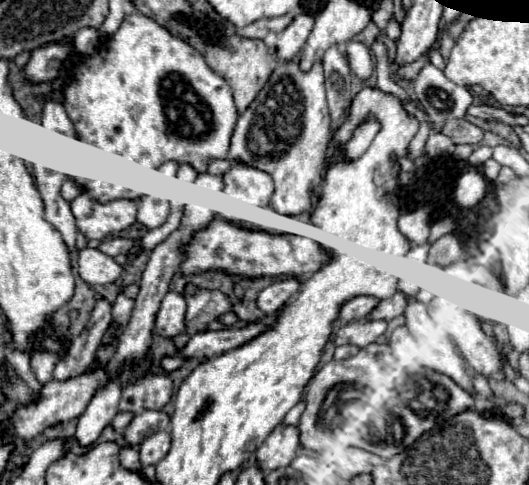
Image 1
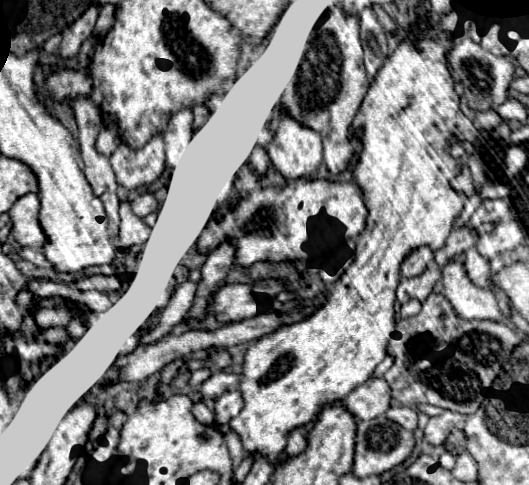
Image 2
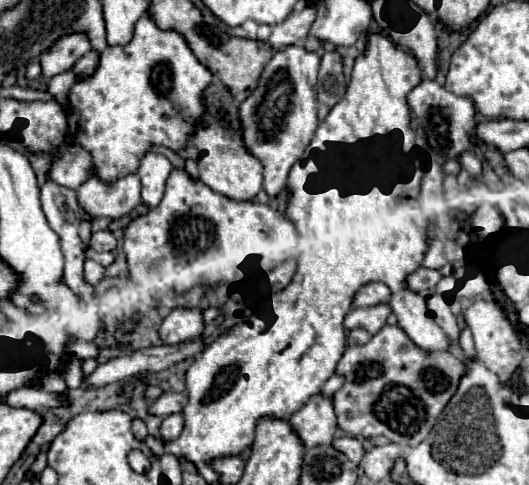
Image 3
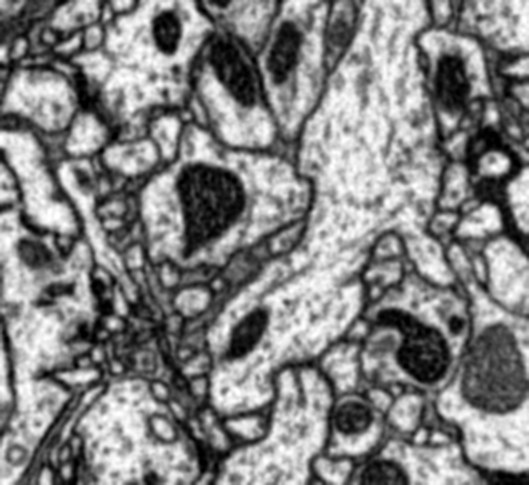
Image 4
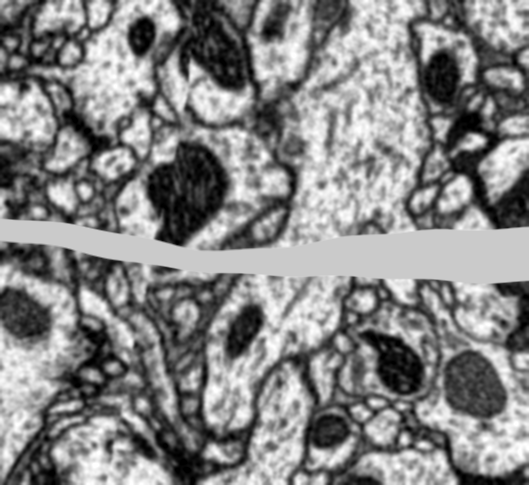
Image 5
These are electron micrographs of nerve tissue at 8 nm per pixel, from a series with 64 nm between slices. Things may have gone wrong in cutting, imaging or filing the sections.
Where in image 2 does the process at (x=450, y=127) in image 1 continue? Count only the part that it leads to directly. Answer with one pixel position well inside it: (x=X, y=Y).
(x=512, y=110)

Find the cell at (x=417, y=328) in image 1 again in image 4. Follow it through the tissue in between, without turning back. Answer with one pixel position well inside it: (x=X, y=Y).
(x=516, y=406)

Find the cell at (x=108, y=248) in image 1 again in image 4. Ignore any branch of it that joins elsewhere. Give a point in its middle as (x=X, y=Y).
(x=111, y=207)

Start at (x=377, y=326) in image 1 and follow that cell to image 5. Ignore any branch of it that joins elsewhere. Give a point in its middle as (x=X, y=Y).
(x=363, y=300)

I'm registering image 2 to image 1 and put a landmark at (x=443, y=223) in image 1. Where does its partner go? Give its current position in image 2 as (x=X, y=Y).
(x=489, y=192)

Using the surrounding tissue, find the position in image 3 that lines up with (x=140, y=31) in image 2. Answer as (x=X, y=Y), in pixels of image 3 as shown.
(x=126, y=81)

